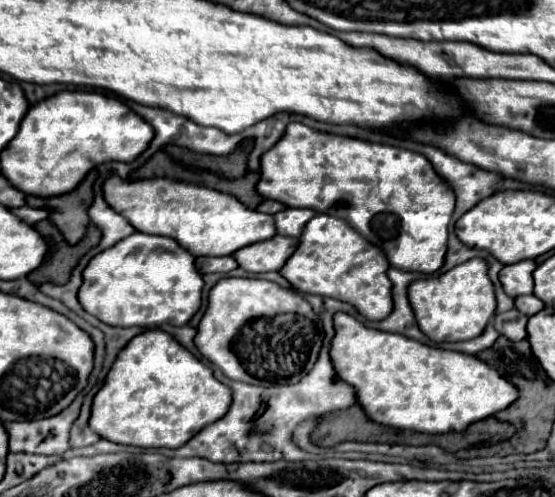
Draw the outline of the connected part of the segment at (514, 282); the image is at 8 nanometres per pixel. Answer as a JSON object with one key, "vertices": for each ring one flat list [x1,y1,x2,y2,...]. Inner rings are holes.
{"vertices":[[518,261,512,265,506,265,500,271,500,281,504,291,510,297,518,297,518,295,528,295,532,293,532,273,536,269,536,261]]}

